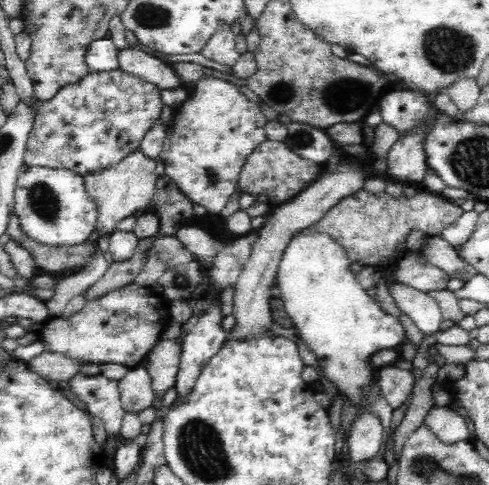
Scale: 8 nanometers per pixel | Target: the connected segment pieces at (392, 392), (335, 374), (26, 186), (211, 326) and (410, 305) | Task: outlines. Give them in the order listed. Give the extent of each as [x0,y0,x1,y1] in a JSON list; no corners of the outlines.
[[378,364,416,410],[275,229,406,404],[13,167,98,248],[174,307,226,397],[388,282,442,334]]

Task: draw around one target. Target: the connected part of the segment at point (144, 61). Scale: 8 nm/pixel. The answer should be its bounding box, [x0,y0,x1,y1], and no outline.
[118,47,185,90]

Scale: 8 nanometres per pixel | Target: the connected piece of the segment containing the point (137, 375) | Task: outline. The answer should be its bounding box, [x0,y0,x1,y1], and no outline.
[118,365,154,414]

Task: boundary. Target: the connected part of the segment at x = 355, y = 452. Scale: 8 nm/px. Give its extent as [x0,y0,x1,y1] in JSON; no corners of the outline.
[348,412,385,468]

